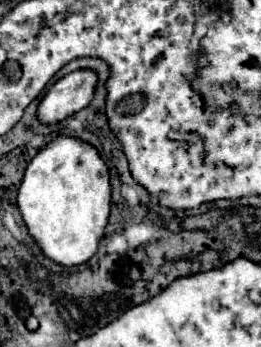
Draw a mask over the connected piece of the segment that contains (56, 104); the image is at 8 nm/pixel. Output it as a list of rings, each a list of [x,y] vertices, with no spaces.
[[[76,70],[60,78],[38,104],[38,120],[50,126],[80,112],[94,96],[96,72]]]

